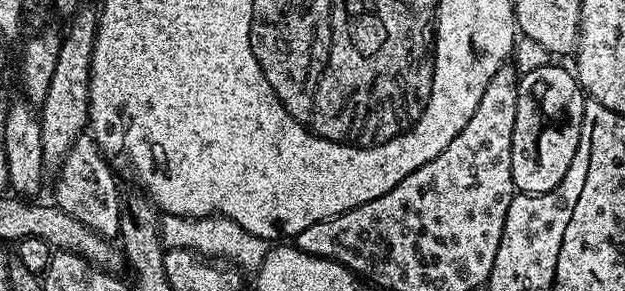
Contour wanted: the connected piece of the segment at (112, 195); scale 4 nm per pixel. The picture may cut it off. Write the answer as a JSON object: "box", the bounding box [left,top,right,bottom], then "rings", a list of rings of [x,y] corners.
{"box":[53,133,124,239],"rings":[[[82,133],[76,139],[72,151],[68,151],[57,174],[53,200],[68,215],[80,219],[80,223],[92,227],[92,231],[96,231],[101,237],[114,239],[120,231],[124,201],[120,193],[118,197],[118,181],[109,164],[111,162],[104,156],[101,147],[94,142],[93,133]]]}

